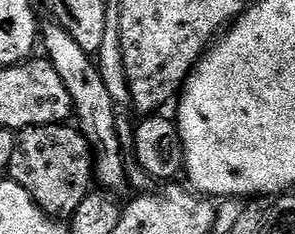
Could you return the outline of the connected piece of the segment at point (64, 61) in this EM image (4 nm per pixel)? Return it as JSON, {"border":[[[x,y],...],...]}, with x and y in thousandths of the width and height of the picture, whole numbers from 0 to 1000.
{"border":[[[183,90],[149,94],[139,115],[139,218],[159,265],[193,295],[193,329],[234,380],[241,453],[261,538],[302,603],[322,688],[322,765],[339,803],[407,825],[431,799],[431,679],[417,667],[417,611],[403,598],[403,526],[390,513],[390,423],[319,269],[312,222],[275,209],[231,132]]]}

